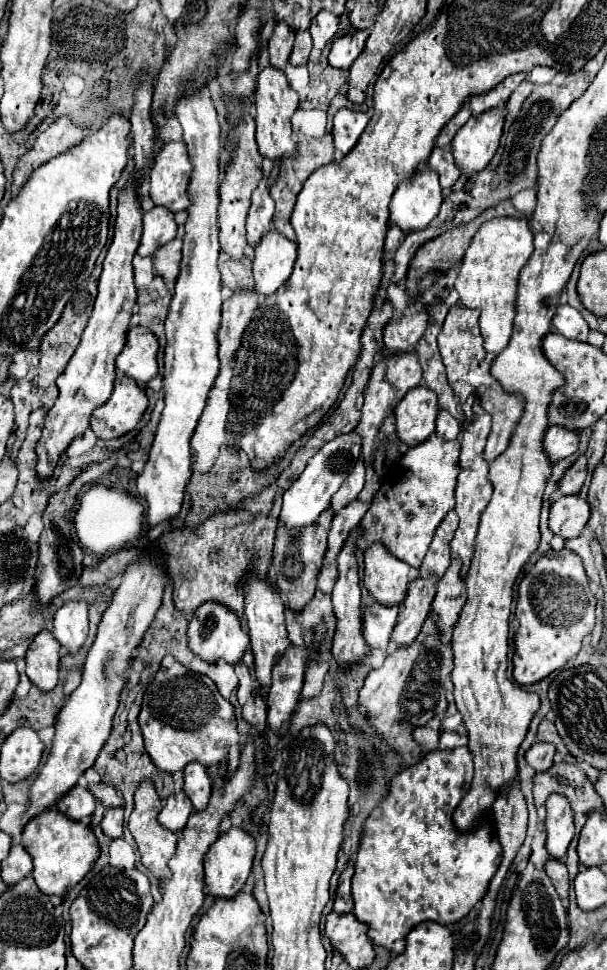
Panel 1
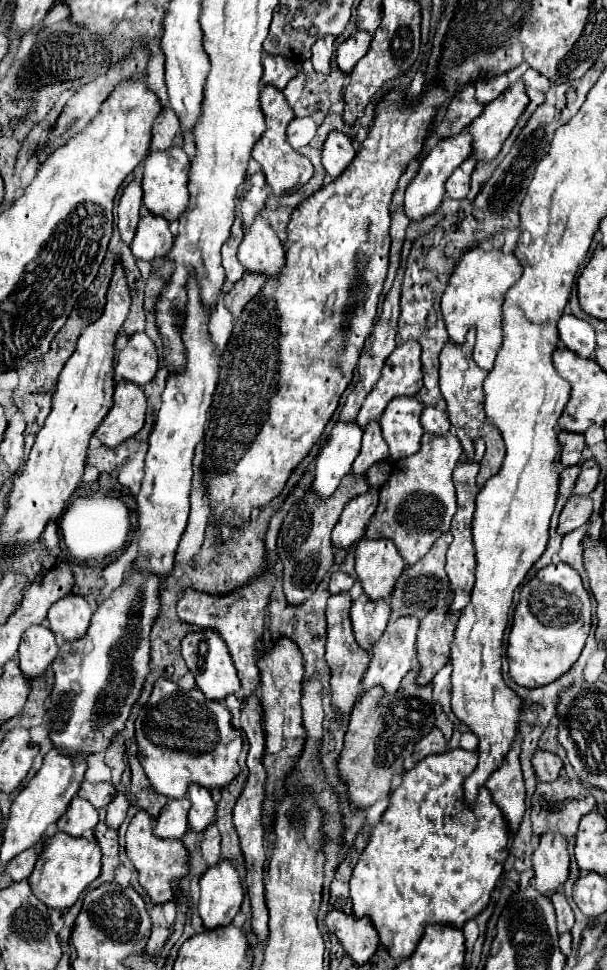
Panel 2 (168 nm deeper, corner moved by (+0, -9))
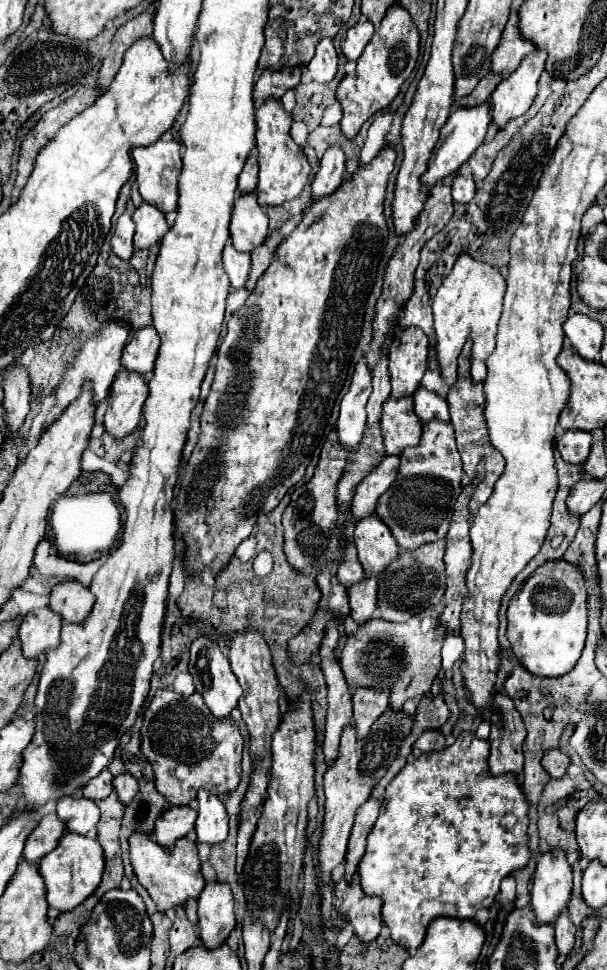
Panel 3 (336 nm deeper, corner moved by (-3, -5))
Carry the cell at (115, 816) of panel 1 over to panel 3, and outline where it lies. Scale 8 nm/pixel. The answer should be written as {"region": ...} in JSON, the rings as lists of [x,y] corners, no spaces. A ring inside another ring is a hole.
{"region":[[[123,772],[113,780],[113,788],[117,790],[119,800],[123,804],[129,804],[133,800],[133,796],[137,794],[137,780],[133,776],[129,776],[129,772]]]}

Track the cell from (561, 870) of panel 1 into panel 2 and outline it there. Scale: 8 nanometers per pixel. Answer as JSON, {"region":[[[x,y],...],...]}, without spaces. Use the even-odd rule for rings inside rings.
{"region":[[[554,892],[554,896],[550,896],[554,908],[556,908],[556,918],[558,918],[558,932],[564,934],[566,930],[572,928],[574,924],[574,914],[572,914],[572,908],[564,896],[564,892]]]}

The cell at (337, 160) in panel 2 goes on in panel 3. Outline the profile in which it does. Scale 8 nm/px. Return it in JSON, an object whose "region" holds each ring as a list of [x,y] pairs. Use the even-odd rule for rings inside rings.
{"region":[[[333,146],[325,152],[321,168],[315,174],[315,180],[311,184],[311,200],[319,200],[335,192],[343,182],[343,174],[345,174],[345,154],[339,146]]]}

